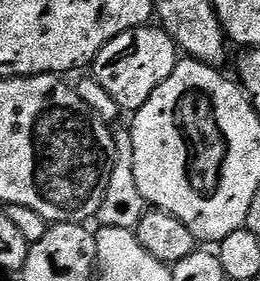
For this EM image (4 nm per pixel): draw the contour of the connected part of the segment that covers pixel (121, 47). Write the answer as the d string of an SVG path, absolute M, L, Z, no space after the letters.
M153 24L141 25L138 29L129 29L116 35L116 39L109 41L99 51L92 66L92 76L98 80L100 87L104 87L104 91L108 91L108 95L112 95L112 99L116 99L119 110L137 111L140 107L144 107L144 103L148 103L148 99L152 99L152 91L156 91L156 87L160 87L160 83L164 83L164 79L172 75L179 60L178 45L166 34L165 29L155 27Z

